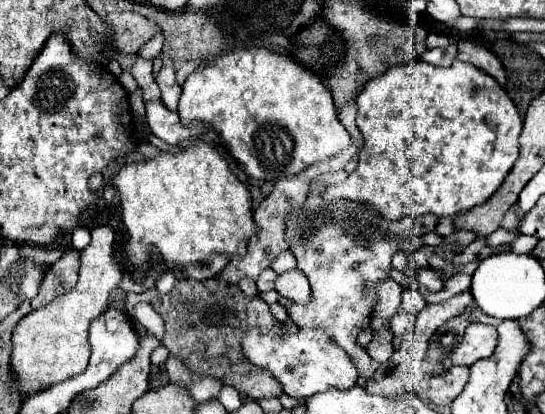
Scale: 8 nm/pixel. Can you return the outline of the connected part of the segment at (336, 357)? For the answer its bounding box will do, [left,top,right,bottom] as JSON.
[243,327,357,397]

